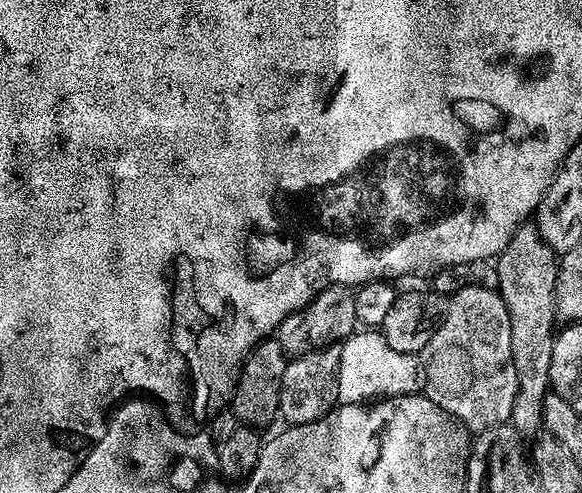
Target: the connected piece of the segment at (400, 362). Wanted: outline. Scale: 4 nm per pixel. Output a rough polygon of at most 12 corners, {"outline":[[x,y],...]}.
{"outline":[[378,330],[340,344],[336,396],[364,404],[408,396],[420,364]]}

